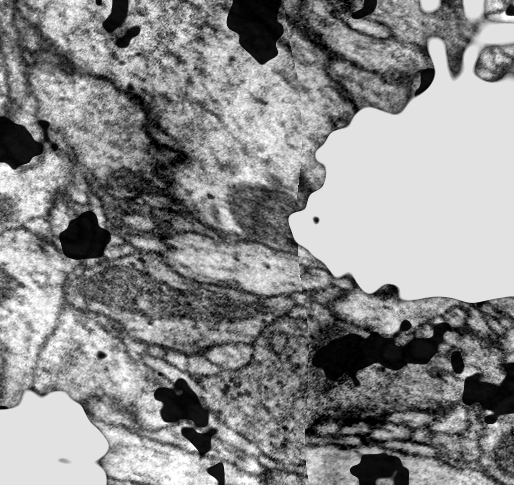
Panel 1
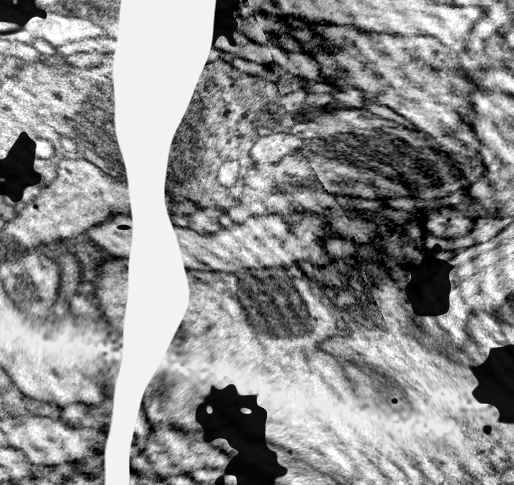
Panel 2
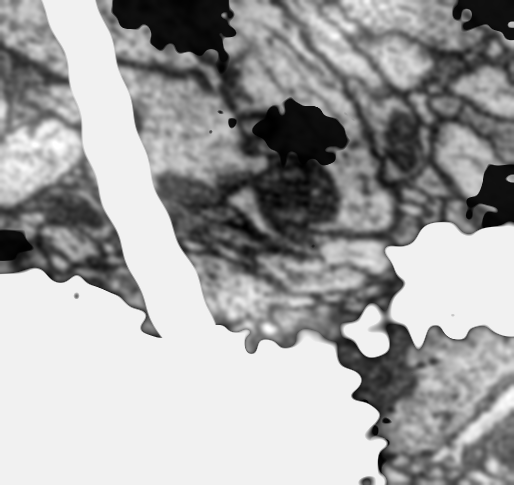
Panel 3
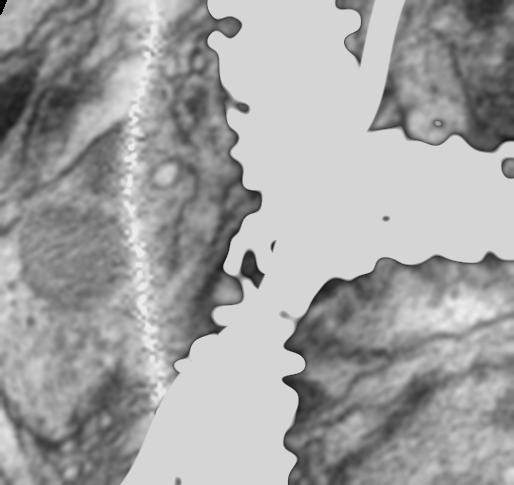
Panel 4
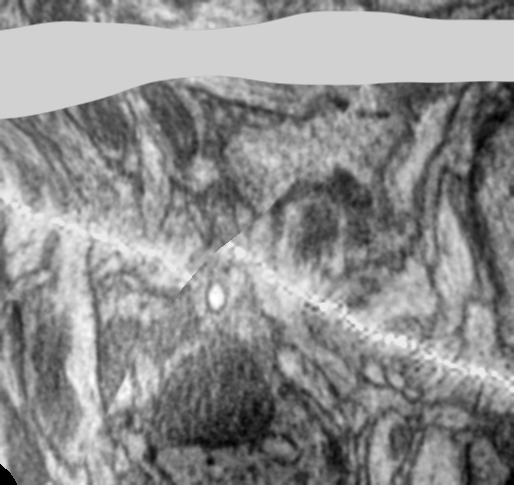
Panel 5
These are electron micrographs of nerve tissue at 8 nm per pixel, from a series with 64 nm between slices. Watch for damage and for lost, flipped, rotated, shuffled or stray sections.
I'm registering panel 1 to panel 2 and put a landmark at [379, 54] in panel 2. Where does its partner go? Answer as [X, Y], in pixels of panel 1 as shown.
[103, 397]

